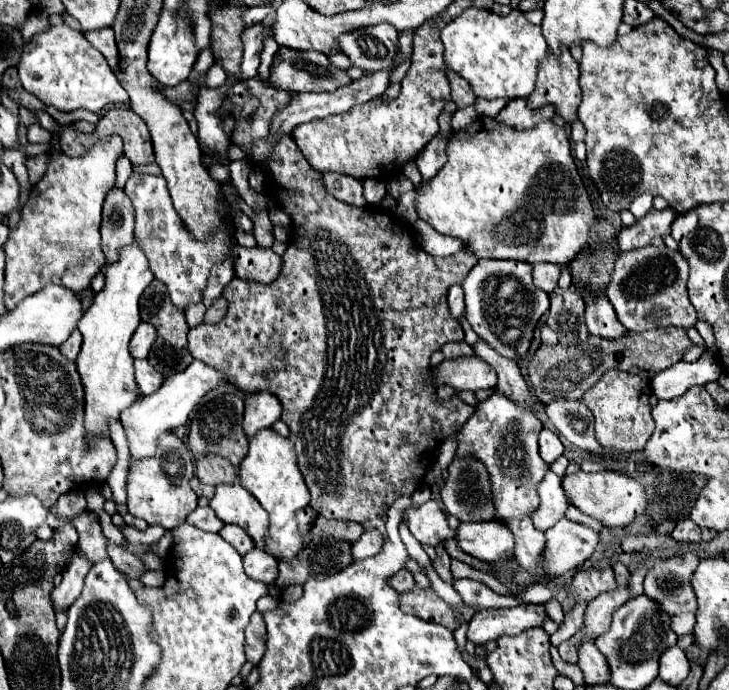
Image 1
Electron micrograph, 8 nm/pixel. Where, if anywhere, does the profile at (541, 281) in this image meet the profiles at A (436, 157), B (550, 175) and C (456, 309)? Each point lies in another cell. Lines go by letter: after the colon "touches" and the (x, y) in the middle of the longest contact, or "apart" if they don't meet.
A: apart
B: touches (549, 262)
C: apart

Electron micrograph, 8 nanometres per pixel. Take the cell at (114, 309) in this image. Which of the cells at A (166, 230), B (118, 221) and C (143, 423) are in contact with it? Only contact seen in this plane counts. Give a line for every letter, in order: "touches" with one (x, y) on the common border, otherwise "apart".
A: touches (145, 256)
B: touches (120, 250)
C: touches (129, 405)

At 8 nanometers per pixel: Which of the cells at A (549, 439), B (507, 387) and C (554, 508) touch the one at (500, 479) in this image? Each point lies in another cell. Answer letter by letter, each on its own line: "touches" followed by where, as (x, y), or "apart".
A: touches (539, 449)
B: touches (520, 406)
C: touches (537, 493)

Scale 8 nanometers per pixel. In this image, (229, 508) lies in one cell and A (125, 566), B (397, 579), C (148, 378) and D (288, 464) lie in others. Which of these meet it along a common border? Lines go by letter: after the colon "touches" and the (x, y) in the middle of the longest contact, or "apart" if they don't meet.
A: apart
B: apart
C: apart
D: touches (258, 503)

